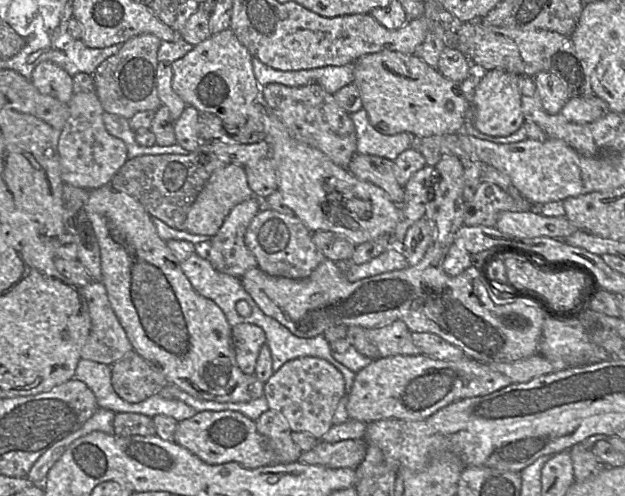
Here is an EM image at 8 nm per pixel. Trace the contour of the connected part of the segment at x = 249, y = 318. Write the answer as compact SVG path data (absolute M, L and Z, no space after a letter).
M239 301L236 304L236 308L238 313L240 314L240 318L245 318L246 323L255 324L262 328L266 335L265 344L269 346L272 356L272 366L274 371L278 370L283 364L286 362L300 358L300 357L317 357L324 359L335 366L343 375L345 380L345 391L346 394L339 401L337 408L333 415L333 425L340 425L349 420L349 415L346 410L346 405L348 402L348 394L350 393L351 387L353 385L356 373L351 371L349 368L339 363L334 359L333 351L331 349L330 343L326 340L324 334L320 334L313 338L300 338L292 334L285 326L280 324L277 320L272 317L265 315L258 306L251 305L252 311L248 306L248 303L245 301Z

